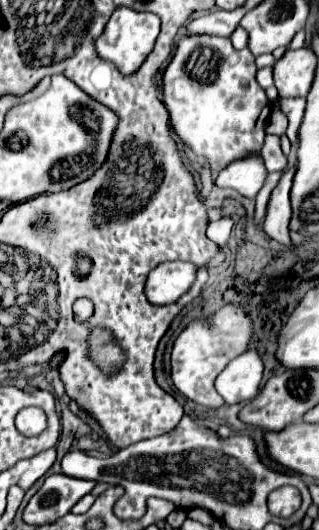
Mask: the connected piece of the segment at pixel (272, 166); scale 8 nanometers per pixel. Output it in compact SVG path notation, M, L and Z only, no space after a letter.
M266 135L261 156L263 156L267 172L283 172L287 168L287 158L281 152L280 137L277 135Z

